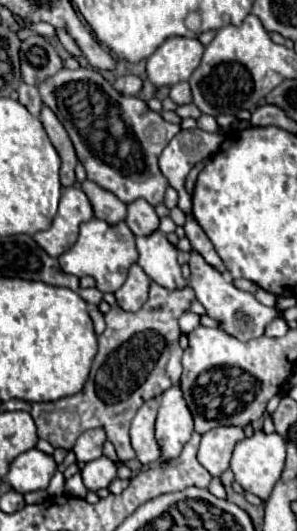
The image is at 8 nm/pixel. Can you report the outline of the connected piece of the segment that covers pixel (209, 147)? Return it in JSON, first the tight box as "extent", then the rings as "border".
{"extent":[160,129,222,215],"border":[[[190,129],[180,131],[162,151],[160,155],[160,169],[164,177],[168,179],[170,187],[174,187],[180,193],[178,207],[184,211],[184,215],[192,213],[192,197],[184,191],[184,181],[190,169],[202,161],[204,157],[210,157],[214,151],[218,151],[222,143],[222,135],[218,133],[206,133],[202,129]]]}

